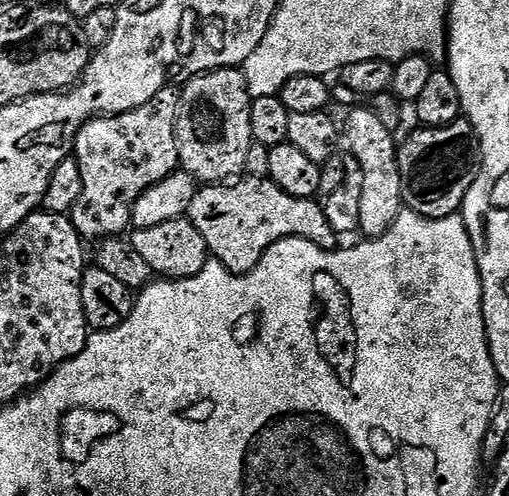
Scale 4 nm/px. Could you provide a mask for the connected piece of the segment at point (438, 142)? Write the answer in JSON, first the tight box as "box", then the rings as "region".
{"box":[397,118,481,220],"region":[[[464,118],[442,128],[421,126],[416,130],[418,132],[411,133],[405,141],[402,139],[397,149],[403,182],[401,199],[404,207],[415,214],[432,220],[447,218],[460,209],[481,166],[481,144],[477,141],[477,132]]]}

